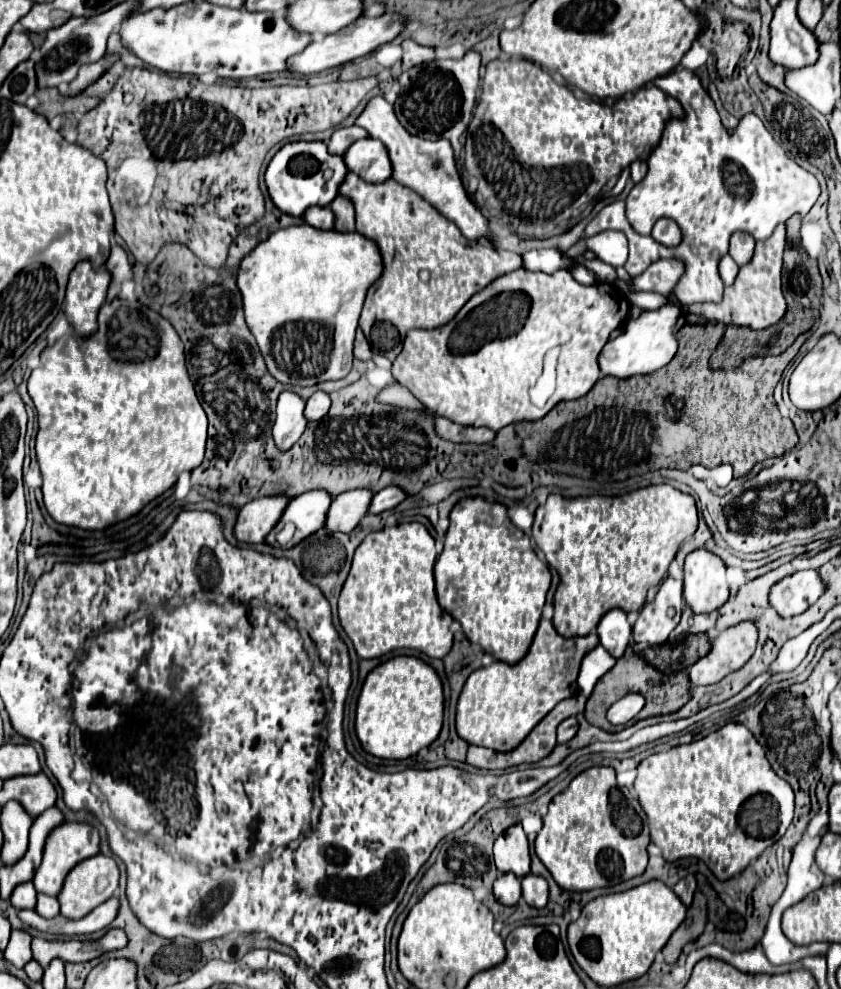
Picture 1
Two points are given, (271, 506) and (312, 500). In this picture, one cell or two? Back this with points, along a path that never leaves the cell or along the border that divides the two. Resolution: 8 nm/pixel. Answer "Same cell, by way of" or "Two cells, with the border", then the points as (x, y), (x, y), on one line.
Two cells, with the border (264, 543), (266, 536), (279, 522), (290, 500)

